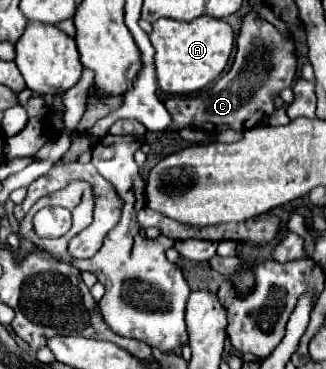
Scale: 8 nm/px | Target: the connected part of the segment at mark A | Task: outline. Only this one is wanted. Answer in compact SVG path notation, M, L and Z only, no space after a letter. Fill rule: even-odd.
M201 16L195 18L193 22L177 22L161 18L153 22L153 32L149 38L155 48L159 90L165 96L189 96L211 84L223 72L233 48L231 26L211 16Z

